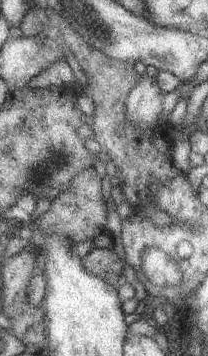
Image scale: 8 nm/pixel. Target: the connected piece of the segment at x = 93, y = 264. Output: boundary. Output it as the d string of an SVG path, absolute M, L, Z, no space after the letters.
M92 247L80 260L87 273L116 287L117 277L122 275L121 266L123 262L119 260L112 247L107 249Z

